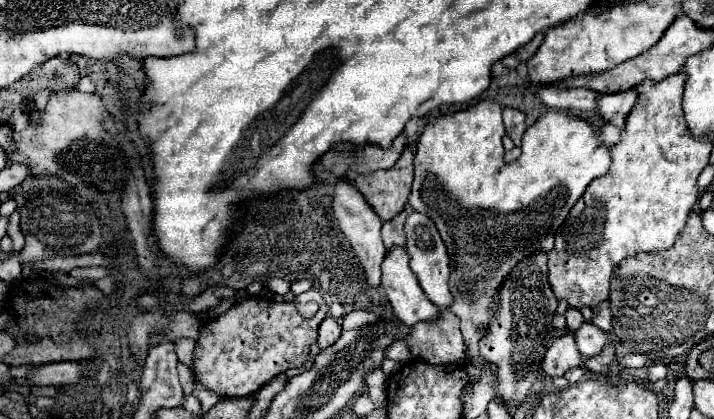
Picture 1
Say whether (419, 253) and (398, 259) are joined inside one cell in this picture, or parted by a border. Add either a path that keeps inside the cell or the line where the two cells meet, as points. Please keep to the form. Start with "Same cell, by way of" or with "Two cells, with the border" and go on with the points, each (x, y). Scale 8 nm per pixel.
Two cells, with the border (405, 247), (410, 255), (410, 268), (416, 275), (422, 290), (424, 290), (424, 294), (441, 311)

